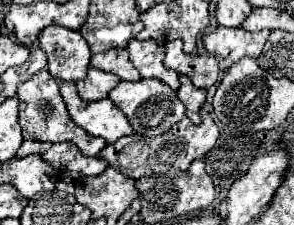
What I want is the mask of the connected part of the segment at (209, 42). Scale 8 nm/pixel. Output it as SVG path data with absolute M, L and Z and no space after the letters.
M218 26L210 34L204 36L204 48L216 56L226 58L230 62L238 62L244 56L258 58L258 54L264 48L264 42L268 38L270 30L258 30L258 32L246 32L242 28L222 28Z

